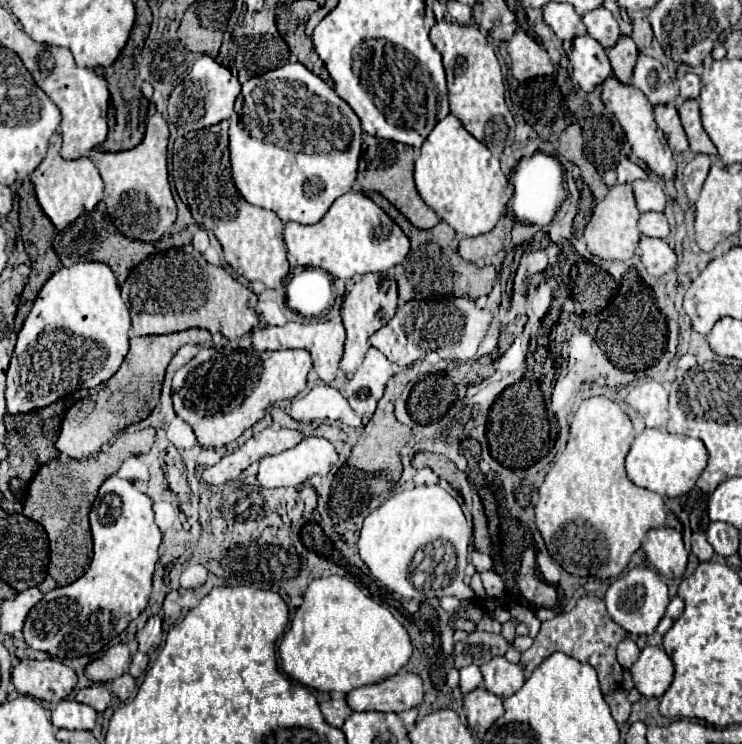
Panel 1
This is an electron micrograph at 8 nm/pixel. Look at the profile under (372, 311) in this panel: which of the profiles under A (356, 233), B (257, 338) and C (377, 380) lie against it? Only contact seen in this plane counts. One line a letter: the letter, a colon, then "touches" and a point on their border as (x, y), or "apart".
A: touches (374, 272)
B: touches (344, 330)
C: touches (362, 361)

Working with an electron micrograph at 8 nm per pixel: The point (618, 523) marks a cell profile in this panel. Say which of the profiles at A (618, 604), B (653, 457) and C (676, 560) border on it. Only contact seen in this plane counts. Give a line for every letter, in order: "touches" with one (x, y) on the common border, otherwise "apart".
A: touches (619, 576)
B: touches (632, 481)
C: touches (648, 531)

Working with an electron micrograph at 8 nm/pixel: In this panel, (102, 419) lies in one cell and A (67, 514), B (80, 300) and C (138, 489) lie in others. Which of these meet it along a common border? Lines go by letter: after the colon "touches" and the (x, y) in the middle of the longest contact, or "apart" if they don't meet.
A: touches (82, 459)
B: touches (121, 362)
C: apart

